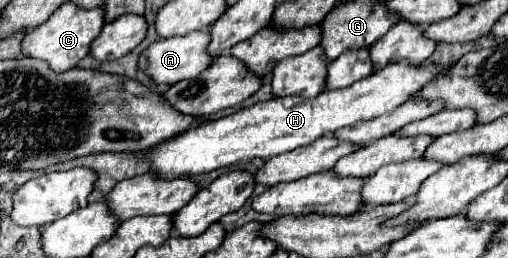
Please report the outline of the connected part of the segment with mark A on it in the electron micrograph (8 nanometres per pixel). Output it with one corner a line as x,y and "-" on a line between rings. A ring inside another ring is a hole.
192,31
182,37
170,37
170,39
158,39
152,43
142,55
140,55
140,69
148,73
156,83
178,83
182,79
192,79
208,67
212,61
212,55
208,55
208,43
210,33
208,31

